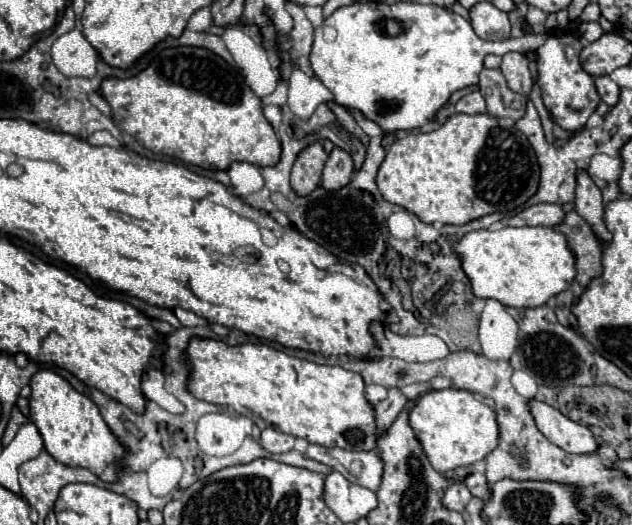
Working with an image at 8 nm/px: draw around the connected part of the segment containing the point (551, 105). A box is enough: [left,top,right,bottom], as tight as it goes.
[537,32,599,132]

